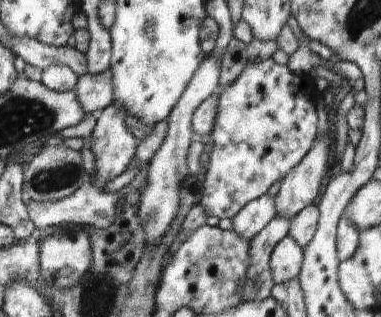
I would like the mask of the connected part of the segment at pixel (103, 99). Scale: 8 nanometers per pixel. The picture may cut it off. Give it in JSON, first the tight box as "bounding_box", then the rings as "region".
{"bounding_box":[73,70,114,114],"region":[[[111,70],[94,76],[83,74],[77,78],[73,91],[85,114],[100,113],[114,101]]]}

